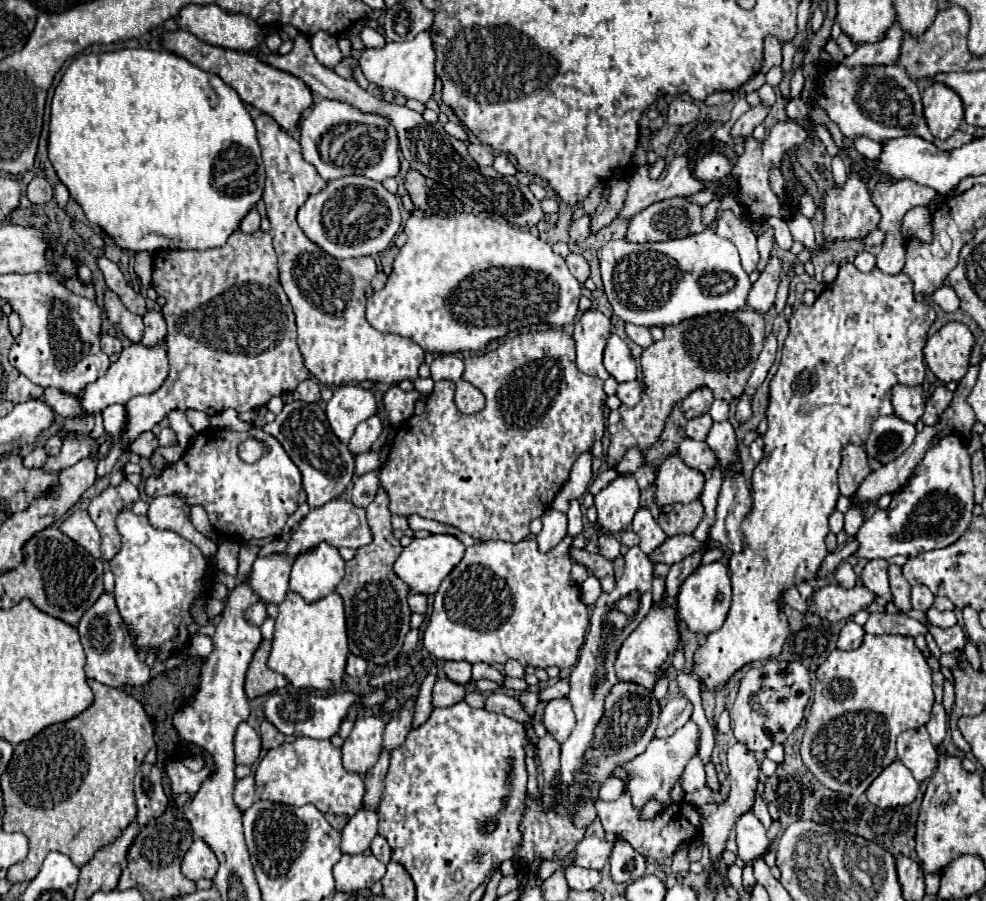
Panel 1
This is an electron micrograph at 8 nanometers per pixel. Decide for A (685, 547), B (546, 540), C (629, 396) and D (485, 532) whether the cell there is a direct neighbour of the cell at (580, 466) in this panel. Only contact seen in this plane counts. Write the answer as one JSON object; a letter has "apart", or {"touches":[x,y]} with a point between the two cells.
{"A":"apart","B":{"touches":[558,510]},"C":"apart","D":{"touches":[569,475]}}

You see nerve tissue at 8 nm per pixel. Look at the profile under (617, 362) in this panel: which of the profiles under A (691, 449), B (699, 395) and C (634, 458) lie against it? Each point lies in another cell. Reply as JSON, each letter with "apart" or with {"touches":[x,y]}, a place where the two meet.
{"A":"apart","B":"apart","C":"apart"}

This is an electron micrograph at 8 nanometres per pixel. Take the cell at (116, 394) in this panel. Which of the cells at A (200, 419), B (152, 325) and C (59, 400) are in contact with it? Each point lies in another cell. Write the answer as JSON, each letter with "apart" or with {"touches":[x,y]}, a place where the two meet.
{"A":"apart","B":{"touches":[150,346]},"C":{"touches":[79,405]}}

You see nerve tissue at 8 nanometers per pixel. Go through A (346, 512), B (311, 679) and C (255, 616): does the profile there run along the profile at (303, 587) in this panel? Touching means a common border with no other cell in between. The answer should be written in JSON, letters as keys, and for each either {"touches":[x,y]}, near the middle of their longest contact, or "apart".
{"A":{"touches":[316,547]},"B":{"touches":[312,601]},"C":"apart"}

